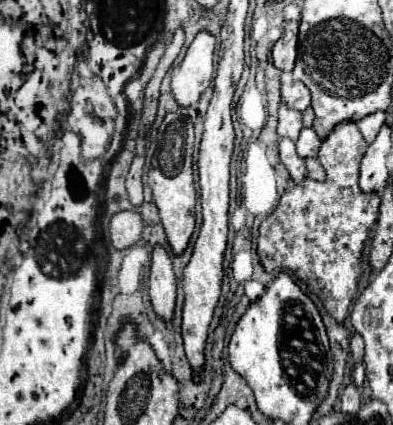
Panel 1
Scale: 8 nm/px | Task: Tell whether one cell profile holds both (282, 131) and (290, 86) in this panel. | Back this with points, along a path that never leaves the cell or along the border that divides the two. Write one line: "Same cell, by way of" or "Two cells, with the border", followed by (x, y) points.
Two cells, with the border (282, 104), (287, 104), (287, 107), (295, 109), (295, 111), (302, 112)

